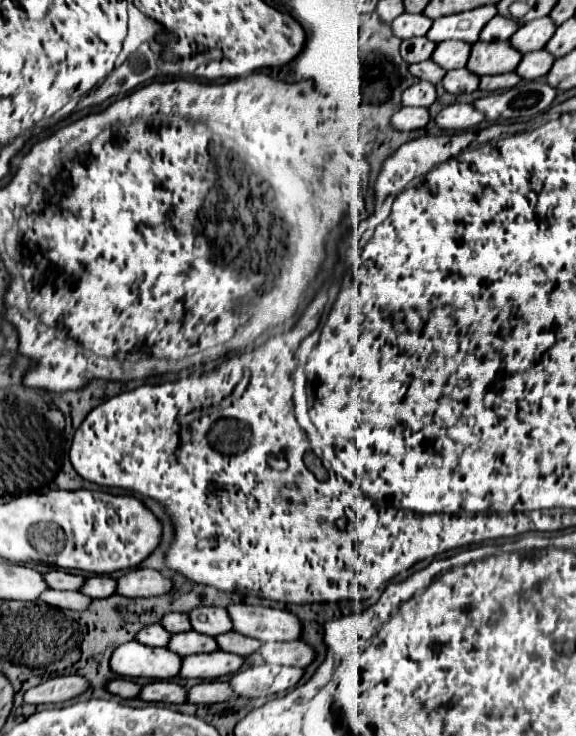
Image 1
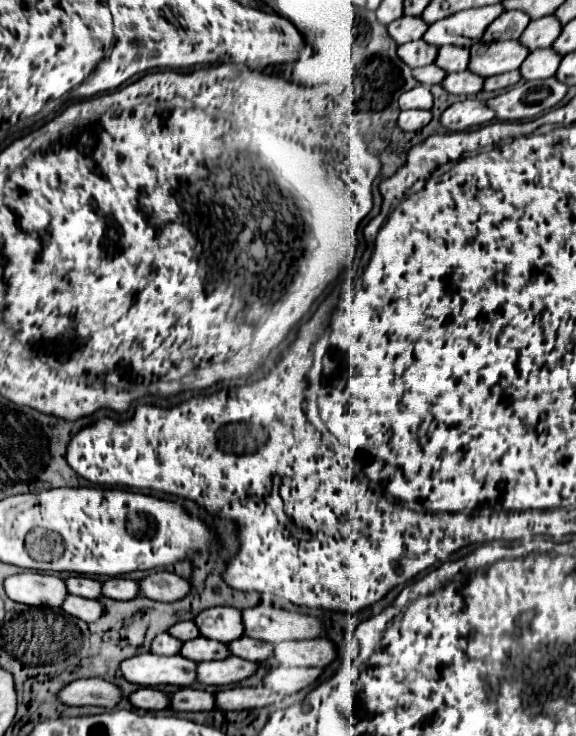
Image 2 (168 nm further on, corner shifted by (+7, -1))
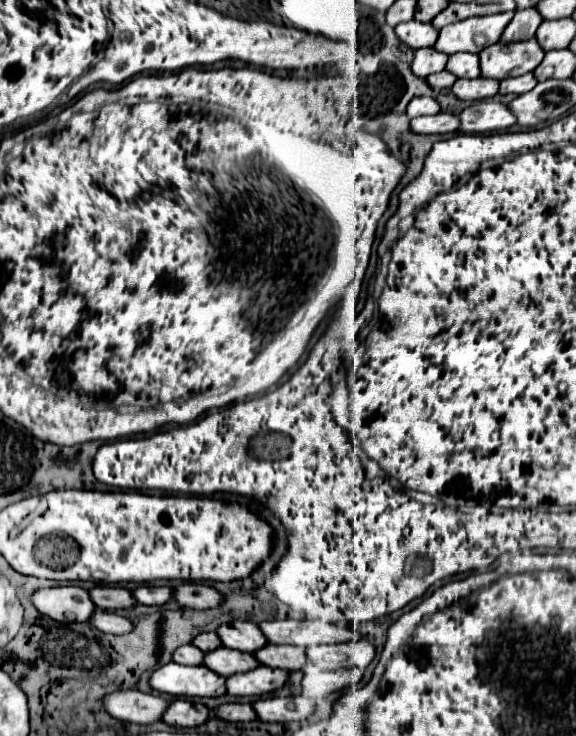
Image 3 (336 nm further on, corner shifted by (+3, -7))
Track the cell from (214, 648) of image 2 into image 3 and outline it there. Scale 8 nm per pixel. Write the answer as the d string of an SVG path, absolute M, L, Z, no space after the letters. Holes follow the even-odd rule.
M220 646L218 650L212 650L212 652L204 654L204 666L226 678L226 676L236 674L236 672L252 670L252 668L258 666L258 662L252 654L236 652L232 648Z

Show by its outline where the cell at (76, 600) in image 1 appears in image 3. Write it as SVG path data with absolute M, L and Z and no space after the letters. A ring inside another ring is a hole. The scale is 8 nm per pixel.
M96 608L94 614L90 616L90 624L100 632L110 632L110 634L126 634L132 630L132 622L128 618L104 612L100 608Z

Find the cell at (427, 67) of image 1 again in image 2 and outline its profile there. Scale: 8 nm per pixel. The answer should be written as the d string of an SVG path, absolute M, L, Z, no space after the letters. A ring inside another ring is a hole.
M430 64L430 66L422 66L422 68L414 68L414 78L426 86L434 86L434 84L440 84L444 78L446 78L446 72L442 68L438 68L436 64Z

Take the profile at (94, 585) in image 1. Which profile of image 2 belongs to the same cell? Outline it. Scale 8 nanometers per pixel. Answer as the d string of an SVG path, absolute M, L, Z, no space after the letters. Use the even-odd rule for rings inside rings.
M110 578L104 582L102 594L114 600L132 600L140 594L140 586L136 580L126 580L126 578Z

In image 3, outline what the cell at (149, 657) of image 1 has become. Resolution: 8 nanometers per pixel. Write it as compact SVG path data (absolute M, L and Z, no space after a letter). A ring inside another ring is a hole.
M176 662L158 666L148 684L152 690L170 694L170 696L222 696L224 678L216 672L208 670L206 666L182 666Z

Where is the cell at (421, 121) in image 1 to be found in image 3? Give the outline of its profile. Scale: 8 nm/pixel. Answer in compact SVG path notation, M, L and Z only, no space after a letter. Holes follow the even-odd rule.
M436 114L436 116L420 116L410 120L410 128L416 134L446 134L458 130L458 118L452 114Z

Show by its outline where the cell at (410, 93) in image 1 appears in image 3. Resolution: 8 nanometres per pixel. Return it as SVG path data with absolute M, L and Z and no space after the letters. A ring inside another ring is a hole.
M422 96L422 98L414 98L408 104L408 118L418 118L418 116L430 116L430 114L438 114L440 106L434 98L430 96Z

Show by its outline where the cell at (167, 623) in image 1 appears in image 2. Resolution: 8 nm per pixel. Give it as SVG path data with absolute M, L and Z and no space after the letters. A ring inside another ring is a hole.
M180 622L170 628L170 634L182 642L188 642L188 640L194 640L196 636L200 636L200 630L196 628L194 622Z

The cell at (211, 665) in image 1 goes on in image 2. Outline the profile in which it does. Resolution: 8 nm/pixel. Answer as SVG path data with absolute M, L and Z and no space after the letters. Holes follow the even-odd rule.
M230 656L226 660L216 660L216 662L200 662L198 664L198 682L208 684L208 686L230 686L238 684L252 674L256 674L258 664L248 662L236 656Z

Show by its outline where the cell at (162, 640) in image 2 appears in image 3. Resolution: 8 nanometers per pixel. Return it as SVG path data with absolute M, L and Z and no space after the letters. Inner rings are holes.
M184 644L174 650L172 660L178 664L186 664L186 666L200 666L202 656L204 656L202 650L196 650L196 646L192 646L192 644Z

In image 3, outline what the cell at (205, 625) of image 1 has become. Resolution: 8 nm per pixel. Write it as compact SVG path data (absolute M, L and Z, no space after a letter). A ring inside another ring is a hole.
M234 620L230 624L220 624L216 628L216 634L222 642L222 646L240 650L240 652L256 652L260 646L266 644L266 638L260 634L258 624L254 622L242 622Z

